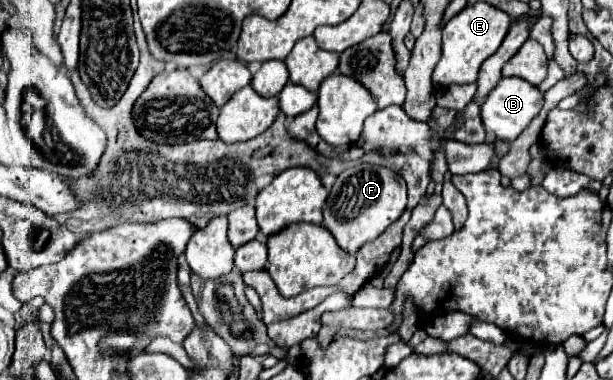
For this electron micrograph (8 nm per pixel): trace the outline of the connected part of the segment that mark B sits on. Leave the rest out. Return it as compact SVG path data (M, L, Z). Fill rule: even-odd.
M502 78L498 82L498 86L480 104L482 124L488 134L496 136L498 140L510 142L510 140L516 140L516 136L520 136L520 132L530 124L530 120L540 112L542 104L544 104L542 92L538 88L534 88L532 84L528 84L526 80Z

